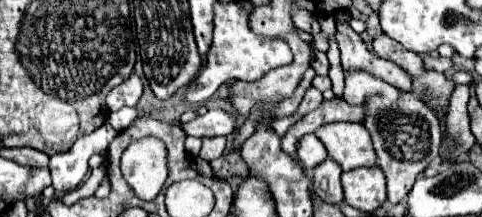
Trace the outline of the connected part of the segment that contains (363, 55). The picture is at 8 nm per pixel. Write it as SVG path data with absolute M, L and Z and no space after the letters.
M337 24L335 38L337 38L339 50L341 50L343 68L347 72L363 70L363 72L369 72L369 74L389 82L391 86L395 86L399 90L407 90L407 92L411 90L407 74L393 62L383 60L383 58L375 56L373 52L369 52L365 42L361 40L361 36L357 32L353 32L349 24Z

